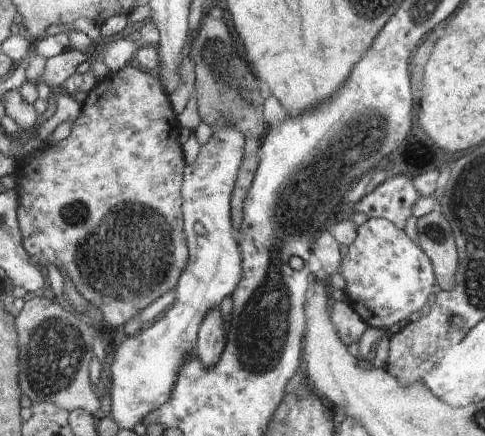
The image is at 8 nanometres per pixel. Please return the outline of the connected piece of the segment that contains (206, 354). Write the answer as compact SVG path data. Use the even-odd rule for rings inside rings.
M215 307L203 321L198 333L196 355L203 367L213 367L223 354L226 345L225 322Z

